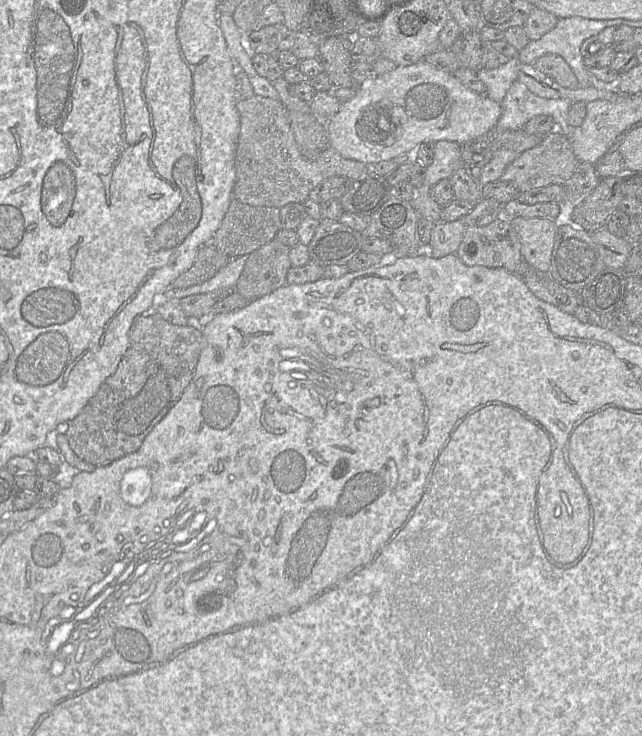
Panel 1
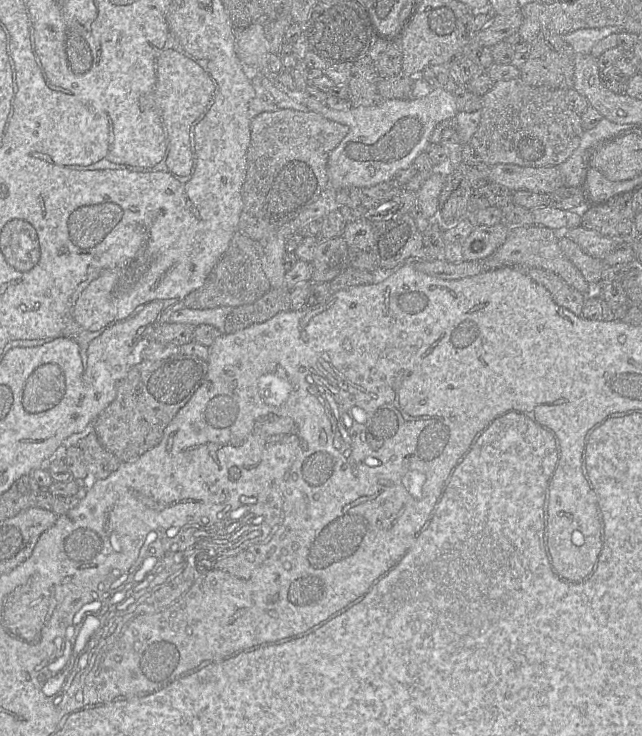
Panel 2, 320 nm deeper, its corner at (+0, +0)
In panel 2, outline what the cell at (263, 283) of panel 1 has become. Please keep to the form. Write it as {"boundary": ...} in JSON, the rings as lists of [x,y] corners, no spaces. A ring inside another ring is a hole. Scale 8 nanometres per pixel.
{"boundary":[[[271,287],[254,303],[233,307],[225,320],[225,334],[236,333],[251,325],[263,323],[281,312],[291,310],[290,291]]]}

